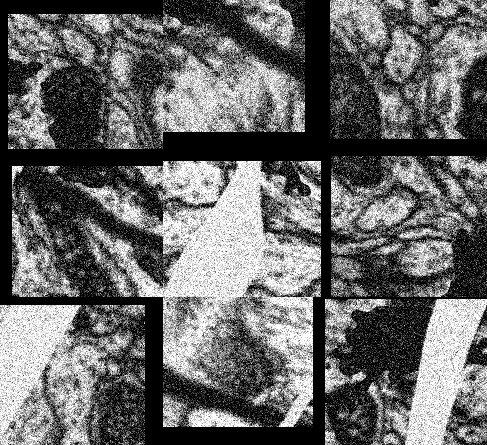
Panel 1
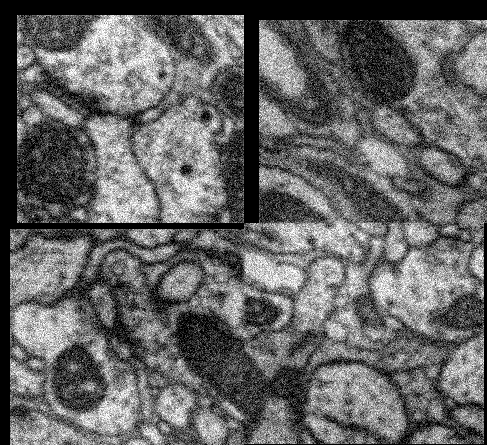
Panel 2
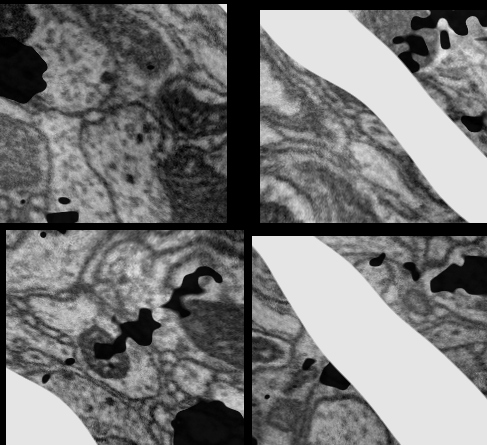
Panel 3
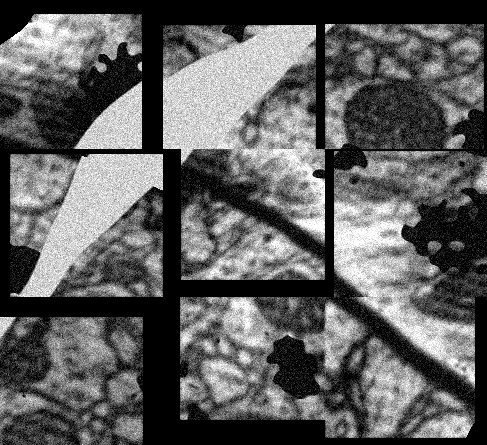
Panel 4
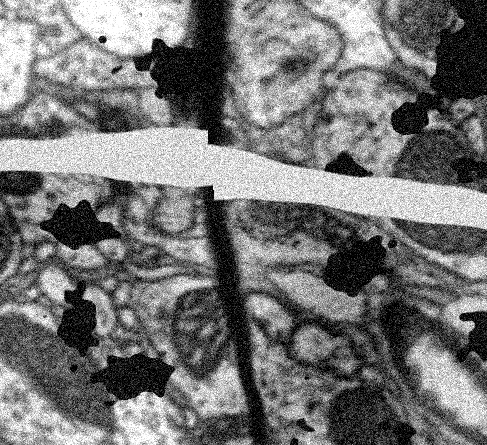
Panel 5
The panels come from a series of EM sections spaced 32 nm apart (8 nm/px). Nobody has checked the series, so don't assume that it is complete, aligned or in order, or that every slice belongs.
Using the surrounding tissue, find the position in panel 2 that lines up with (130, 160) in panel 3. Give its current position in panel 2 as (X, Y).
(188, 150)

